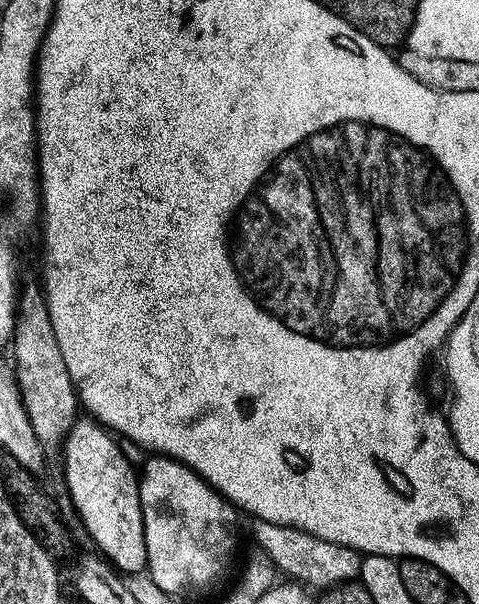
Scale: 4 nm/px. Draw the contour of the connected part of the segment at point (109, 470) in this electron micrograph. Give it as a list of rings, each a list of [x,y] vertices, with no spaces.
[[[88,416],[81,417],[63,441],[64,482],[68,485],[73,508],[84,521],[85,532],[96,541],[95,549],[123,575],[143,575],[148,561],[140,507],[140,483],[137,471],[134,466],[132,470],[119,444],[99,422]]]

